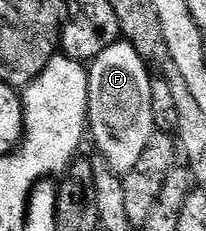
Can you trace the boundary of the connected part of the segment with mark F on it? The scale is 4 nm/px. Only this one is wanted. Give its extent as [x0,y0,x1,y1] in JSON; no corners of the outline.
[87,40,156,175]

